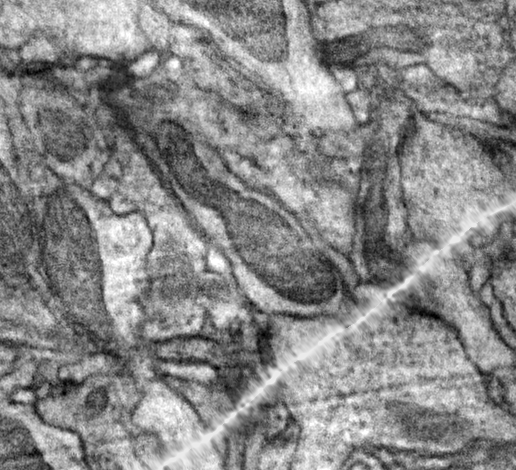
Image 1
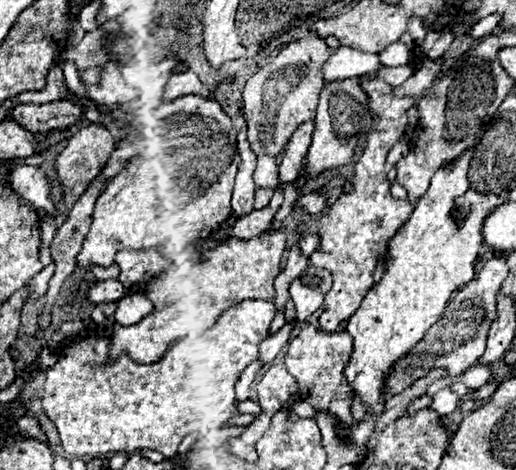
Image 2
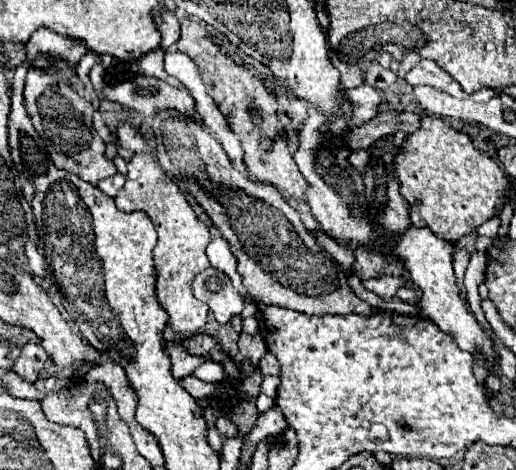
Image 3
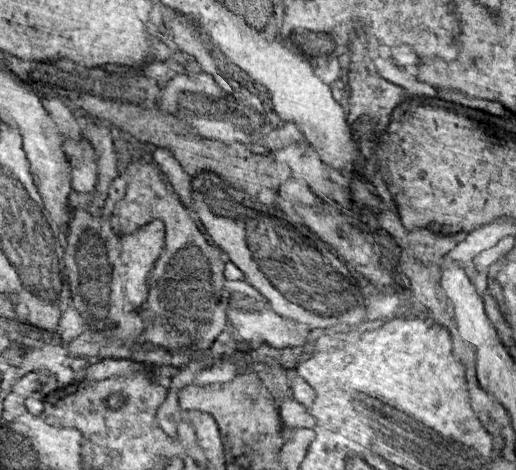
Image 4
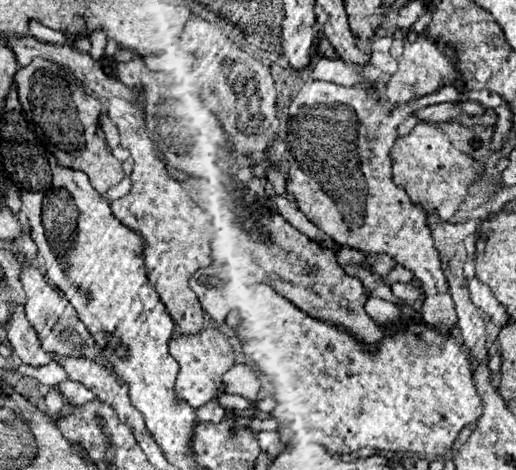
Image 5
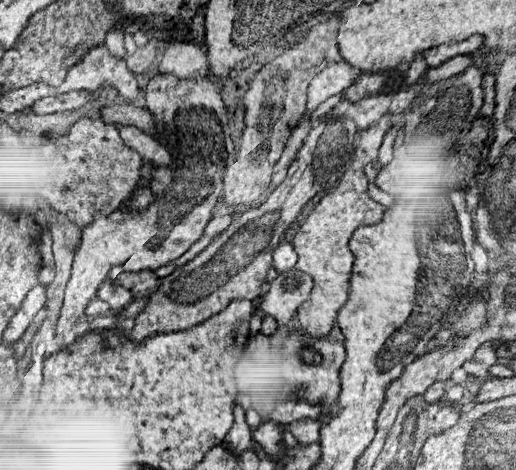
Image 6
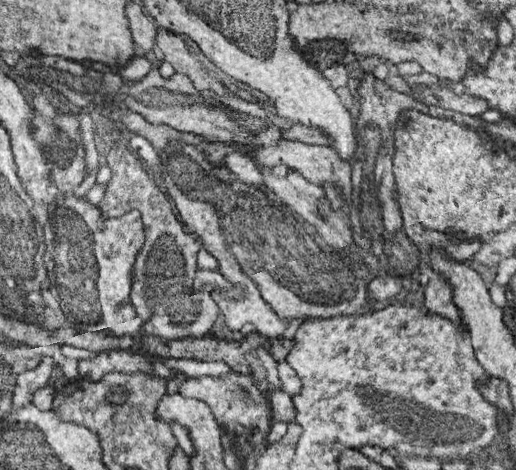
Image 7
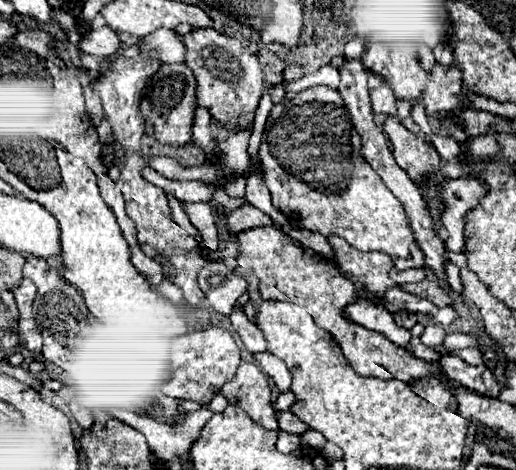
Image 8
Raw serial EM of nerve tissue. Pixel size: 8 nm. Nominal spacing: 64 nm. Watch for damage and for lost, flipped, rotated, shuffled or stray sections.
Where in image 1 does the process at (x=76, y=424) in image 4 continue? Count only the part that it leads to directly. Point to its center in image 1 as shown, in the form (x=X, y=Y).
(x=94, y=411)

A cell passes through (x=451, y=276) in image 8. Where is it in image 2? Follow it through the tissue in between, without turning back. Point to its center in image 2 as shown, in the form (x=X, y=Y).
(x=39, y=286)

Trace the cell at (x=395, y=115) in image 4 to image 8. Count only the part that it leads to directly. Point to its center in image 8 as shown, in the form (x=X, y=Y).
(x=414, y=155)

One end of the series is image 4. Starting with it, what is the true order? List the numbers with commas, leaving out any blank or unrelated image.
4, 7, 1, 3, 6, 5, 2, 8

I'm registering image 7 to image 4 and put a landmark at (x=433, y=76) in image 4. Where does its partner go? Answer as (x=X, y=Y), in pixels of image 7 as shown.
(x=434, y=84)

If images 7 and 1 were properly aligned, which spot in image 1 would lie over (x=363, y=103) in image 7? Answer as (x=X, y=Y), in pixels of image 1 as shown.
(x=373, y=111)

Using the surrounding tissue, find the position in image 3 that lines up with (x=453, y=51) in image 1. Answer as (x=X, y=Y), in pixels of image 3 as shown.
(x=457, y=47)

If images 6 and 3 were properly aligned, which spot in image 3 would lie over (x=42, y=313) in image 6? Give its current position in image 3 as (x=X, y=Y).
(x=480, y=318)

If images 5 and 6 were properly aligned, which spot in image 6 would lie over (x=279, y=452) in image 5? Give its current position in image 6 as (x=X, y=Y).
(x=238, y=464)

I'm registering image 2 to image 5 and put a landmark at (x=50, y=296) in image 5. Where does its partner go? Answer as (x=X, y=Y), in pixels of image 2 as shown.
(x=468, y=297)

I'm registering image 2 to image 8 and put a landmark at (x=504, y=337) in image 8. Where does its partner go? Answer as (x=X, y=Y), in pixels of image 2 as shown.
(x=1, y=331)

